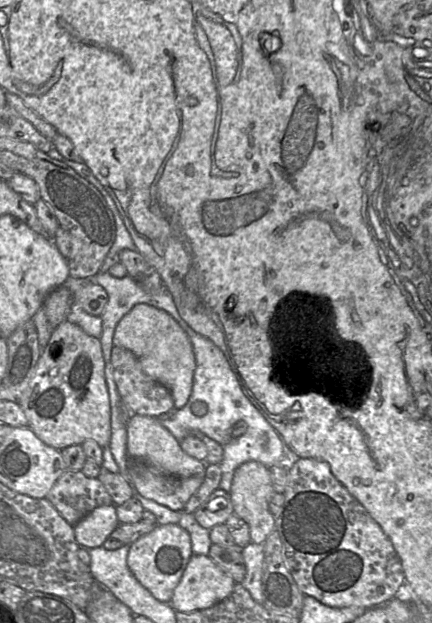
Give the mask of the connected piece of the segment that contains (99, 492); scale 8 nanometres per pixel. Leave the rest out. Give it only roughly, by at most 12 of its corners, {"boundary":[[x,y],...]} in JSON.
{"boundary":[[66,471],[46,499],[72,526],[113,501],[98,478]]}

